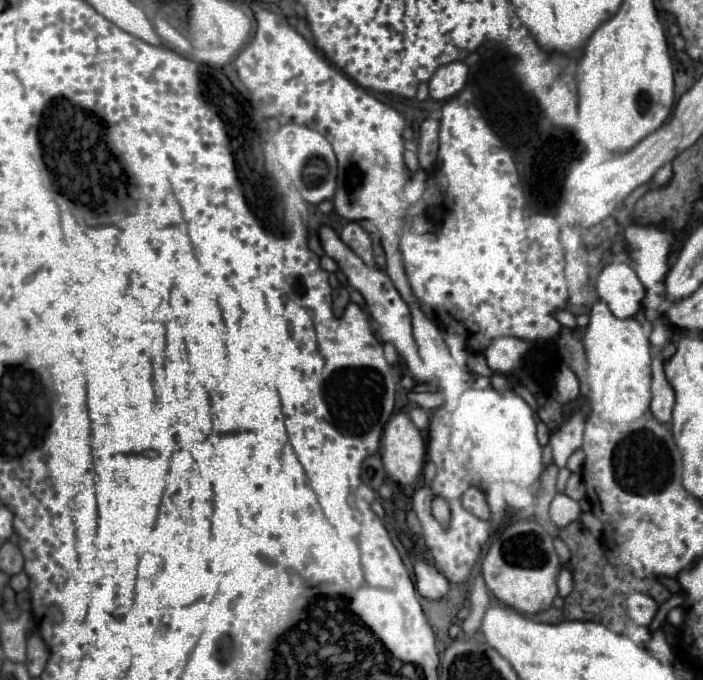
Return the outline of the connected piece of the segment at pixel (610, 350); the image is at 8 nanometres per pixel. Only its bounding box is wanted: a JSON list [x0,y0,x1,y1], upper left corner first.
[583,300,651,424]

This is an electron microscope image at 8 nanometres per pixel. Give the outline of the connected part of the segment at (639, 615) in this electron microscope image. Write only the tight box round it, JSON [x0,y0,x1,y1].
[627,594,659,626]

